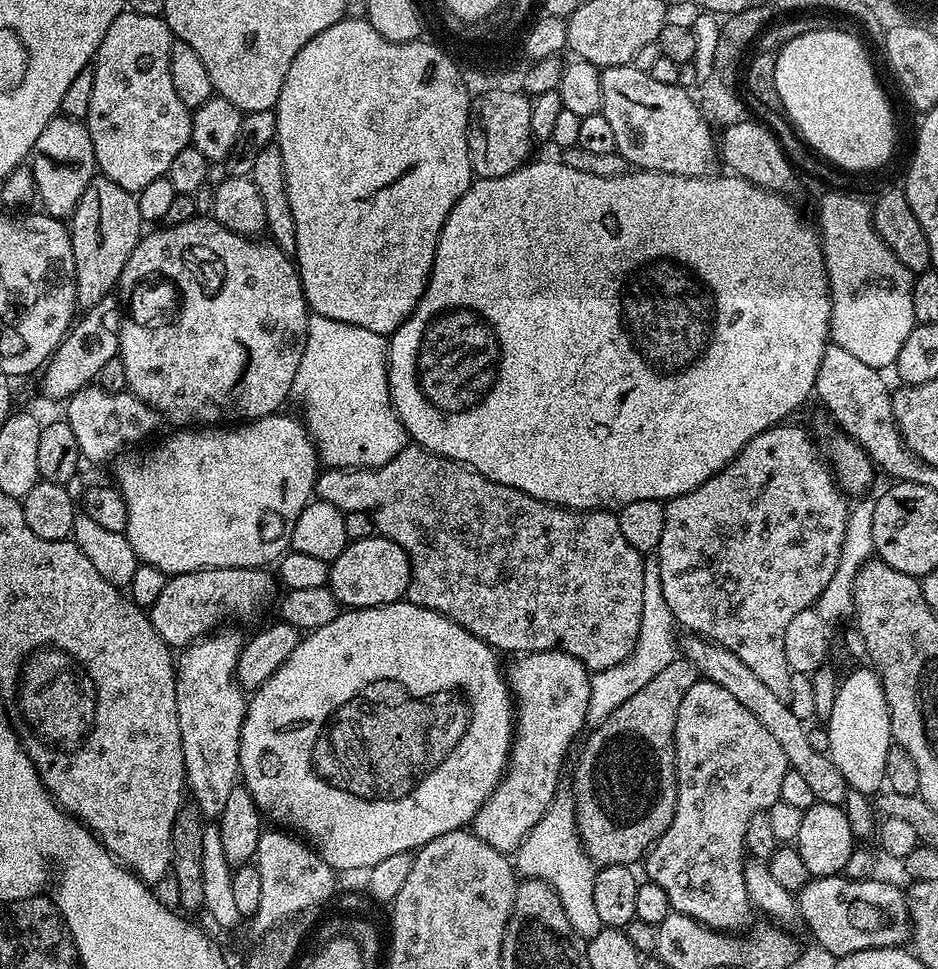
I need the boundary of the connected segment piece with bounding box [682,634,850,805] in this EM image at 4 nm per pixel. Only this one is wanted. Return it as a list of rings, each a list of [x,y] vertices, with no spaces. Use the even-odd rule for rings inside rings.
[[[688,634],[685,637],[682,640],[683,659],[689,660],[703,679],[722,686],[722,690],[727,690],[734,698],[738,698],[738,702],[742,702],[742,706],[746,706],[746,710],[750,710],[750,714],[754,714],[754,718],[758,718],[770,730],[770,734],[777,739],[778,746],[782,746],[782,754],[786,754],[789,769],[806,778],[810,790],[814,790],[816,801],[821,804],[843,805],[844,799],[850,796],[850,789],[846,778],[842,778],[842,770],[834,766],[827,752],[819,752],[810,747],[809,729],[804,728],[803,722],[796,717],[791,703],[778,698],[778,694],[774,694],[766,682],[761,682],[735,654],[730,654],[730,650],[705,640],[703,636]]]

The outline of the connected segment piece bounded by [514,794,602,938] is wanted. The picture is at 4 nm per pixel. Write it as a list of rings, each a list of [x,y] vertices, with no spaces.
[[[558,794],[552,799],[552,805],[538,818],[538,826],[520,843],[514,853],[514,868],[521,877],[529,880],[541,880],[551,886],[570,918],[570,926],[581,938],[590,938],[598,934],[602,927],[598,910],[594,906],[594,878],[598,871],[592,863],[584,843],[580,841],[576,825],[576,804],[571,795]]]

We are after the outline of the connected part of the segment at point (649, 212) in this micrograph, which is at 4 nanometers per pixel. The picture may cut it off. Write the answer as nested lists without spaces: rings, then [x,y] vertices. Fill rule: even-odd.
[[[556,159],[556,160],[540,160],[540,161],[538,161],[538,162],[537,162],[537,164],[535,164],[535,162],[529,162],[529,163],[527,163],[527,164],[525,164],[525,165],[524,165],[524,167],[523,167],[523,168],[519,168],[519,169],[518,169],[518,170],[514,170],[514,171],[513,171],[513,172],[511,172],[511,173],[510,173],[510,174],[506,174],[506,175],[505,175],[505,176],[503,176],[503,177],[502,177],[502,178],[490,178],[490,179],[489,179],[489,180],[482,180],[482,179],[479,179],[479,178],[476,178],[476,179],[473,179],[473,182],[472,182],[472,184],[471,184],[471,186],[469,186],[469,188],[468,188],[468,189],[467,189],[467,190],[466,190],[466,194],[462,194],[462,198],[461,198],[461,199],[460,199],[460,201],[459,201],[459,202],[457,202],[457,203],[456,203],[456,205],[455,205],[455,206],[454,206],[454,210],[453,210],[453,211],[452,211],[452,212],[451,212],[451,213],[450,213],[450,214],[449,214],[449,216],[448,216],[448,217],[447,217],[447,218],[446,218],[446,222],[445,222],[445,223],[444,223],[444,229],[443,229],[443,230],[442,230],[442,234],[441,234],[441,235],[440,235],[440,237],[439,237],[439,238],[438,238],[438,246],[437,246],[437,247],[436,247],[436,257],[435,257],[435,258],[434,258],[434,266],[433,266],[433,267],[432,267],[432,273],[431,273],[431,274],[430,274],[430,278],[429,278],[429,279],[428,279],[428,285],[427,285],[427,286],[426,286],[426,290],[425,290],[425,291],[424,291],[424,296],[423,296],[423,297],[422,297],[422,299],[420,299],[420,301],[419,301],[419,302],[418,302],[418,306],[417,306],[417,307],[416,307],[416,309],[414,309],[414,310],[413,310],[413,311],[412,311],[412,312],[411,312],[411,313],[410,313],[410,315],[408,315],[408,317],[407,317],[407,318],[406,318],[406,322],[402,322],[402,326],[398,326],[398,330],[397,330],[397,331],[396,331],[396,332],[393,332],[393,333],[392,333],[392,335],[391,335],[391,337],[390,337],[390,339],[389,339],[389,340],[388,340],[388,389],[389,389],[389,390],[390,390],[390,398],[391,398],[391,399],[392,399],[392,403],[393,403],[393,405],[394,405],[394,407],[395,407],[395,409],[396,409],[396,413],[397,413],[397,414],[398,414],[398,418],[399,418],[399,419],[400,419],[400,421],[401,421],[401,422],[402,422],[402,426],[403,426],[403,427],[404,427],[404,428],[405,428],[405,429],[406,429],[406,431],[408,431],[408,435],[409,435],[409,437],[410,437],[410,440],[411,440],[411,443],[412,443],[412,444],[413,444],[413,445],[416,445],[416,446],[419,446],[419,447],[421,447],[421,448],[425,448],[425,450],[426,450],[426,451],[427,451],[427,452],[433,452],[433,453],[434,453],[434,454],[438,454],[438,455],[439,455],[439,456],[444,456],[444,457],[445,457],[445,458],[447,458],[447,459],[448,459],[448,460],[459,460],[459,461],[460,461],[460,463],[461,463],[461,464],[466,464],[466,465],[468,465],[468,467],[469,467],[469,468],[473,468],[473,469],[474,469],[474,470],[475,470],[475,472],[481,472],[481,473],[482,473],[482,474],[483,474],[483,475],[484,475],[484,476],[485,476],[485,477],[486,477],[486,478],[490,478],[490,479],[491,479],[491,480],[493,480],[493,481],[494,481],[494,482],[498,482],[498,483],[499,483],[499,484],[501,484],[501,485],[502,485],[502,486],[510,486],[510,487],[511,487],[511,488],[513,488],[513,489],[514,489],[514,490],[522,490],[522,491],[523,491],[523,492],[525,492],[525,493],[526,493],[526,494],[530,494],[530,495],[531,495],[531,496],[533,496],[533,497],[534,497],[534,498],[538,498],[538,499],[539,499],[539,500],[541,500],[541,501],[542,501],[542,502],[546,502],[546,503],[547,503],[547,504],[556,504],[556,505],[557,505],[557,506],[559,506],[559,507],[560,507],[560,508],[570,508],[570,509],[573,509],[573,510],[579,510],[579,511],[581,511],[581,512],[591,512],[591,511],[593,511],[593,510],[619,510],[619,509],[620,509],[620,508],[622,508],[622,507],[624,507],[624,506],[626,506],[626,504],[627,504],[627,503],[630,503],[630,502],[637,502],[637,500],[638,500],[638,499],[654,499],[654,500],[658,500],[658,501],[661,501],[661,502],[667,502],[667,501],[669,501],[669,500],[672,500],[672,499],[674,499],[674,498],[675,498],[675,496],[681,496],[681,495],[682,495],[682,494],[686,494],[686,493],[687,493],[687,492],[689,492],[689,491],[690,491],[690,490],[694,490],[694,489],[695,489],[695,488],[697,488],[697,487],[698,487],[698,486],[702,486],[702,482],[706,482],[706,481],[707,481],[707,480],[709,480],[709,479],[710,479],[710,477],[711,477],[711,476],[713,476],[713,475],[714,475],[714,474],[718,474],[718,473],[719,473],[719,472],[721,472],[721,470],[723,470],[723,468],[725,468],[725,467],[726,467],[726,466],[727,466],[727,464],[728,464],[728,463],[729,463],[729,462],[731,462],[731,460],[733,460],[733,458],[735,458],[735,456],[737,456],[737,454],[739,454],[739,452],[740,452],[740,451],[742,451],[742,450],[743,450],[743,449],[744,449],[744,447],[745,447],[745,446],[746,446],[746,442],[750,442],[750,438],[754,438],[754,437],[755,437],[755,436],[757,436],[757,435],[758,435],[758,434],[762,434],[762,433],[763,433],[763,432],[765,432],[765,430],[767,430],[767,429],[768,429],[768,428],[772,428],[772,427],[773,427],[773,426],[774,426],[774,425],[775,425],[775,424],[779,424],[779,423],[781,423],[781,422],[784,422],[784,421],[787,421],[787,420],[788,420],[788,419],[789,419],[789,417],[791,417],[791,416],[788,416],[788,415],[790,415],[790,414],[791,414],[791,412],[796,412],[796,411],[798,411],[798,410],[799,410],[799,408],[800,408],[800,407],[802,407],[802,406],[803,406],[803,404],[804,404],[804,403],[806,403],[806,402],[807,402],[807,400],[808,400],[808,395],[809,395],[809,396],[810,396],[810,397],[811,397],[811,396],[812,396],[812,395],[813,395],[813,392],[814,392],[814,389],[815,389],[815,386],[816,386],[816,379],[817,379],[817,378],[818,378],[818,366],[819,366],[819,365],[820,365],[820,363],[821,363],[821,362],[822,362],[822,354],[823,354],[823,353],[824,353],[824,352],[825,352],[825,350],[827,350],[827,349],[828,349],[828,345],[829,345],[829,343],[830,343],[830,337],[829,337],[829,328],[830,328],[830,326],[831,326],[831,294],[830,294],[830,292],[829,292],[829,290],[828,290],[828,278],[827,278],[827,270],[826,270],[826,269],[825,269],[825,268],[824,268],[824,258],[823,258],[823,246],[822,246],[822,244],[821,244],[821,237],[820,237],[820,236],[819,236],[819,235],[818,235],[818,232],[817,232],[817,229],[816,229],[816,228],[815,228],[815,227],[812,227],[812,228],[813,228],[813,229],[812,229],[812,228],[808,228],[808,224],[807,224],[807,222],[806,222],[806,221],[804,221],[804,220],[800,220],[800,216],[799,216],[799,214],[798,214],[798,213],[796,213],[796,208],[795,208],[795,206],[794,206],[794,205],[792,205],[792,204],[791,204],[791,202],[790,202],[790,201],[788,201],[788,200],[787,200],[787,199],[788,199],[788,198],[789,198],[789,197],[788,197],[788,196],[787,196],[787,195],[784,195],[784,194],[781,194],[781,193],[779,193],[779,192],[774,192],[774,191],[771,191],[771,190],[769,190],[769,189],[767,189],[767,188],[760,188],[760,187],[758,187],[758,186],[757,186],[757,184],[752,184],[752,183],[751,183],[751,182],[750,182],[750,181],[749,181],[749,180],[745,180],[745,179],[744,179],[744,177],[743,177],[743,176],[737,176],[737,175],[735,175],[735,174],[723,174],[723,175],[724,175],[724,176],[720,176],[720,175],[721,175],[721,174],[709,174],[709,175],[706,175],[706,176],[675,176],[675,175],[674,175],[674,174],[662,174],[662,173],[661,173],[661,172],[645,172],[645,171],[643,171],[643,170],[630,170],[630,171],[628,171],[628,173],[627,173],[627,174],[626,174],[626,175],[625,175],[625,176],[619,176],[619,177],[618,177],[618,178],[598,178],[598,174],[586,174],[586,173],[585,173],[585,172],[583,172],[583,171],[582,171],[582,170],[574,170],[574,169],[573,169],[573,168],[571,168],[571,167],[570,167],[570,166],[566,166],[566,165],[565,165],[565,164],[564,164],[564,163],[562,163],[562,162],[561,162],[561,161],[560,161],[560,160],[559,160],[559,159]]]

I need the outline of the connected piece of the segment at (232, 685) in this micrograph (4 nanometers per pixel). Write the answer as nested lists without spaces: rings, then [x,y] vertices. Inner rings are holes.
[[[220,630],[187,645],[179,653],[176,664],[176,701],[178,702],[178,726],[182,734],[182,754],[184,755],[184,775],[191,799],[200,808],[201,816],[219,818],[230,790],[238,786],[240,776],[240,735],[244,725],[244,715],[248,712],[245,689],[236,680],[236,663],[244,648],[245,637],[236,632]]]

